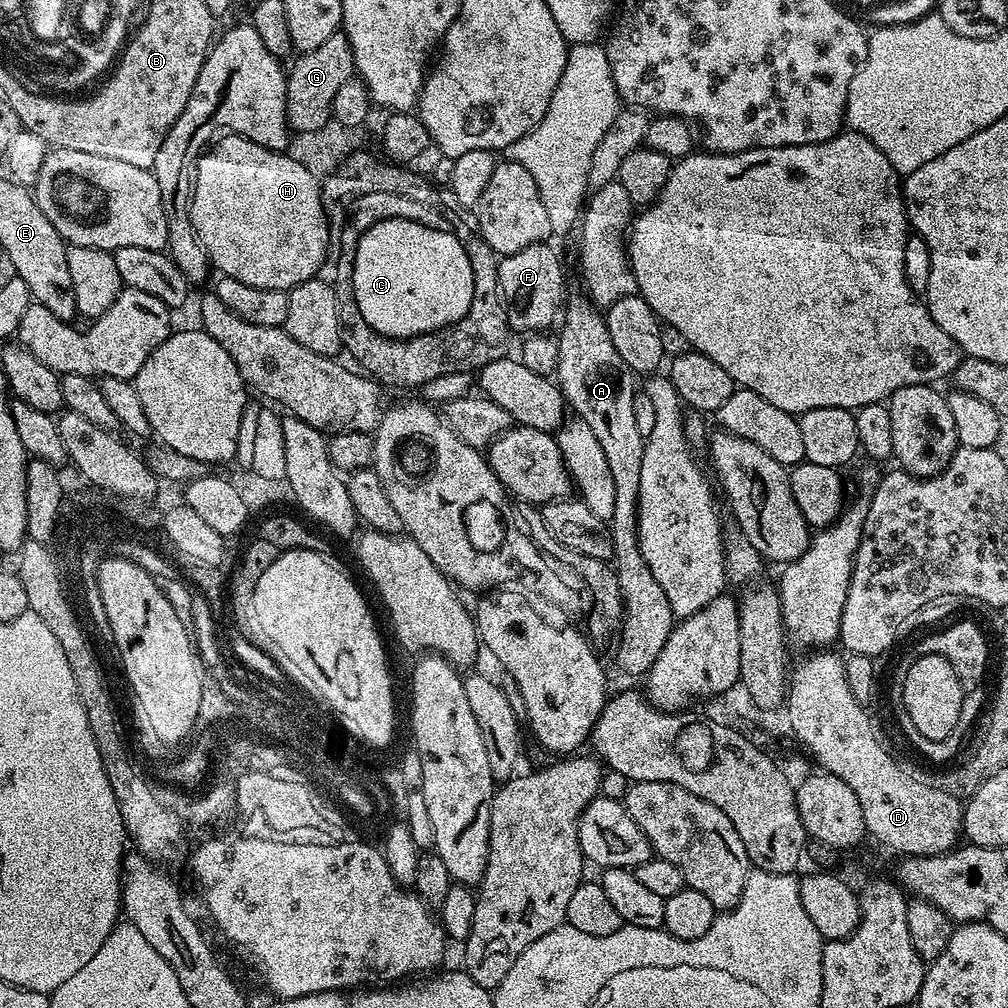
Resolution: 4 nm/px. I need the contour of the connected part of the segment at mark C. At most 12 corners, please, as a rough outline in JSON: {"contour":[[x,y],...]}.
{"contour":[[367,228],[354,298],[380,335],[458,322],[474,298],[455,231]]}

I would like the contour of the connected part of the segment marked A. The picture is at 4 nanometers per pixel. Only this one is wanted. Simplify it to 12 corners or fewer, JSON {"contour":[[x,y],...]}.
{"contour":[[569,295],[554,376],[614,478],[616,664],[643,677],[674,627],[638,538],[638,380],[605,313]]}

